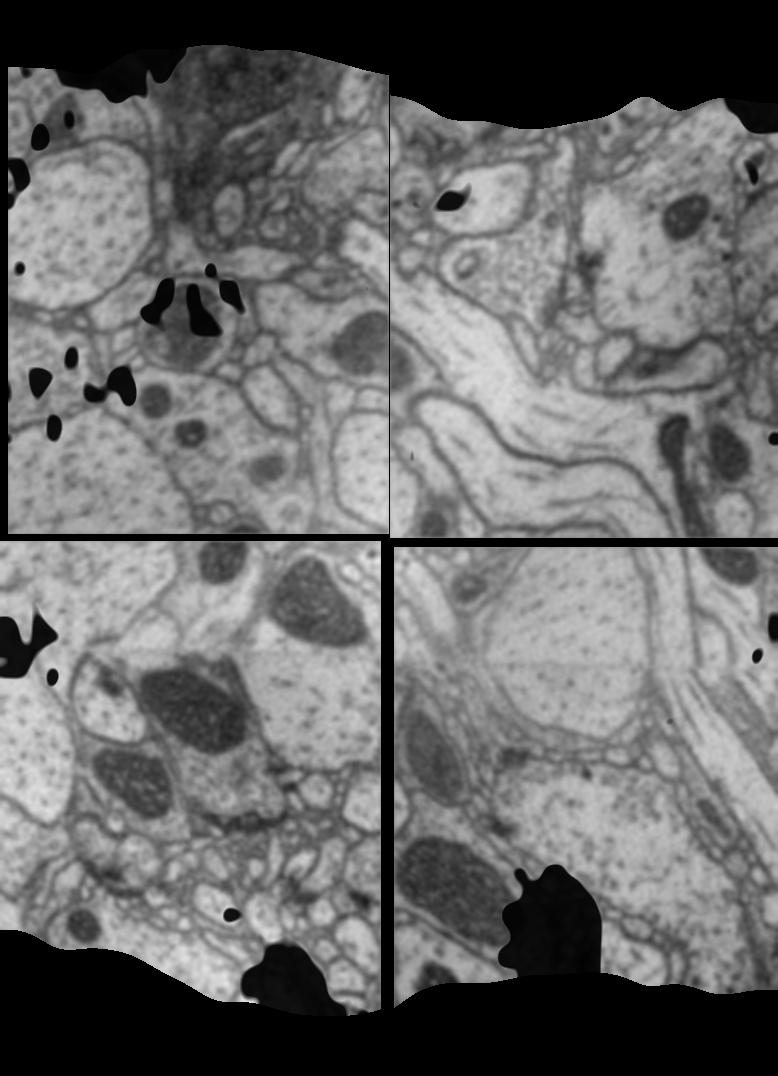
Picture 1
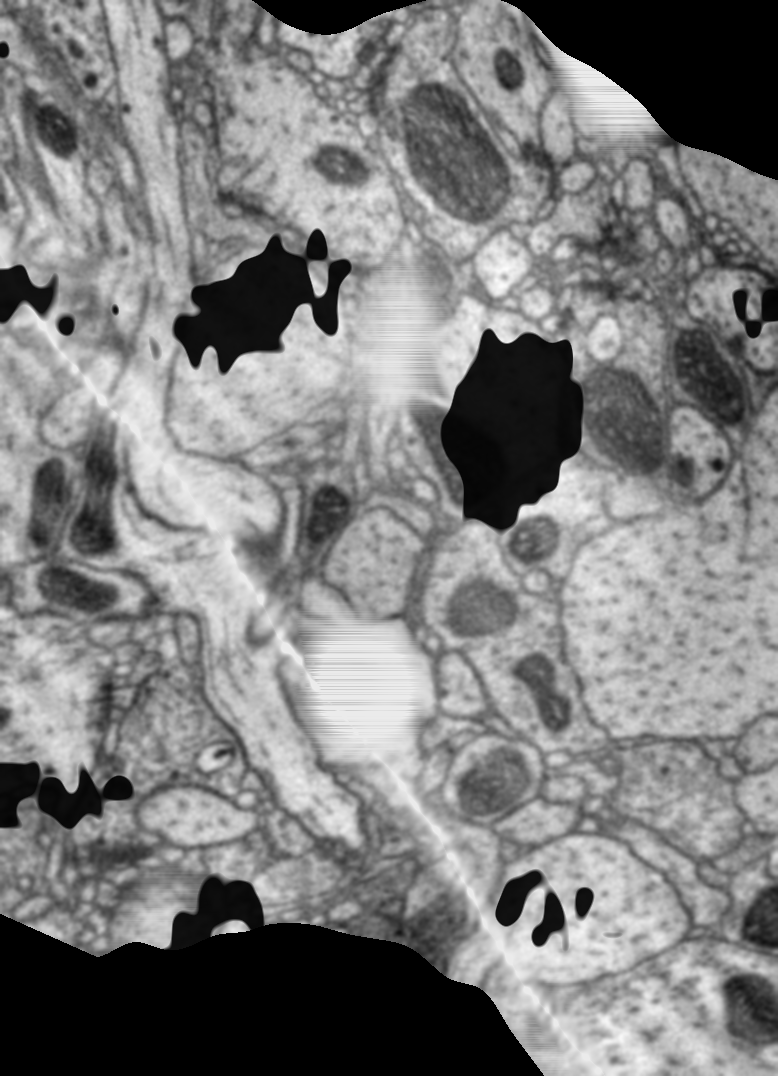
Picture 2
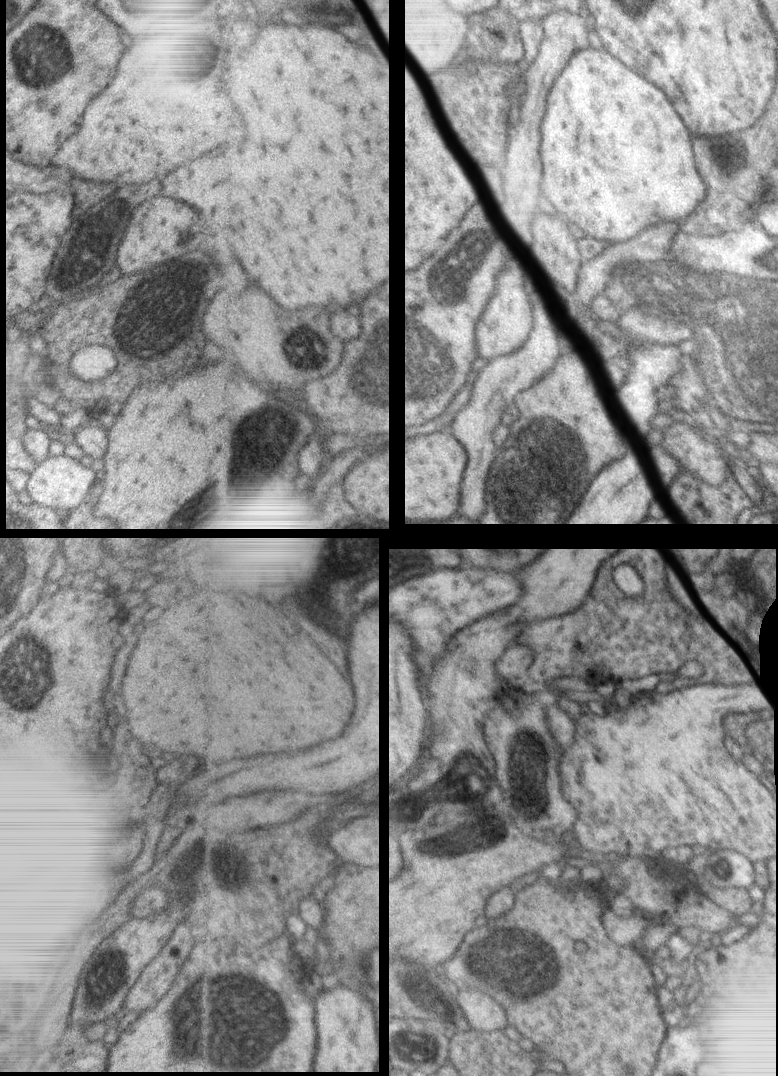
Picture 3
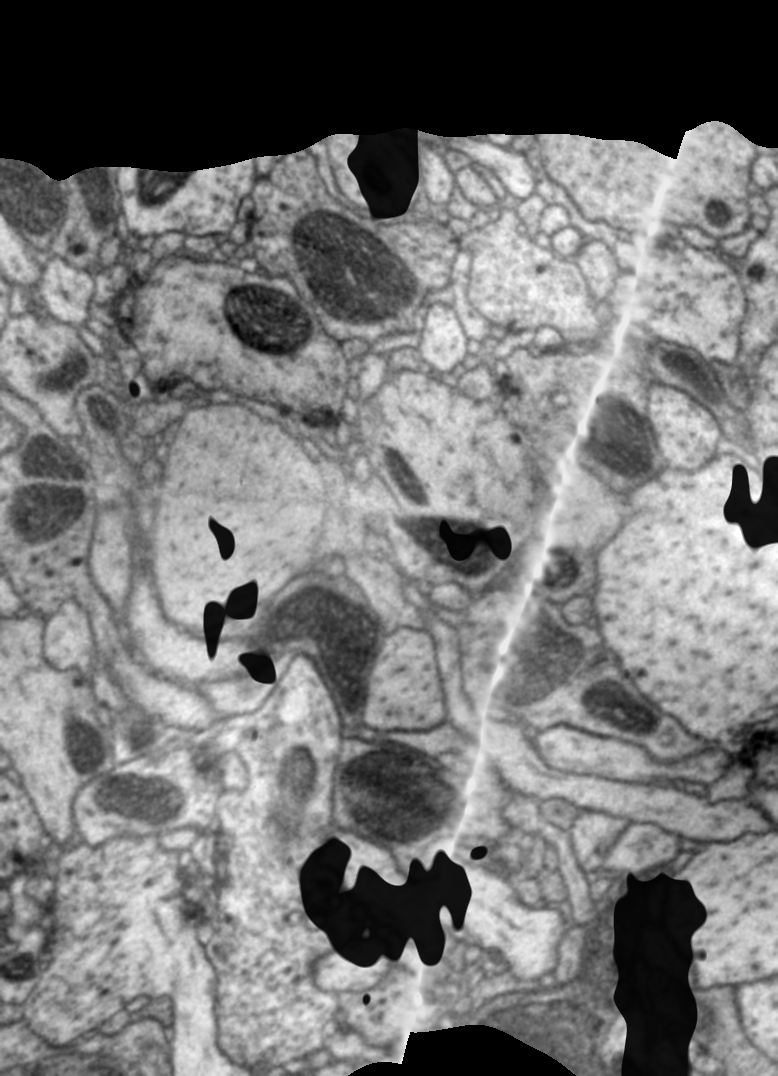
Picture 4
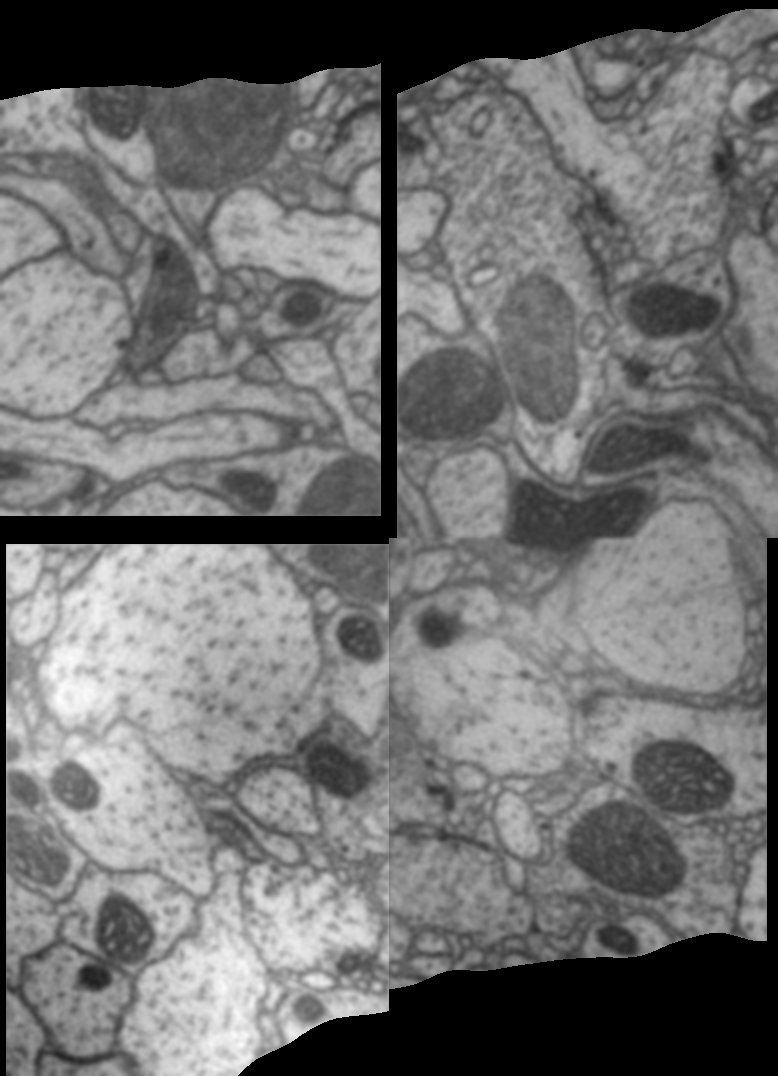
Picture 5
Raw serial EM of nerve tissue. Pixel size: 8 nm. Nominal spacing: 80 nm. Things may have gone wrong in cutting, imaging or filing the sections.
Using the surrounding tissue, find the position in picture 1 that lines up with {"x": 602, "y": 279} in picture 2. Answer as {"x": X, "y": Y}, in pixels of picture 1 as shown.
{"x": 265, "y": 833}

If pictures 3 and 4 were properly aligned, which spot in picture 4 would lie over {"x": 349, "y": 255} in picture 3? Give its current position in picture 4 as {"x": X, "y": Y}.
{"x": 648, "y": 627}

